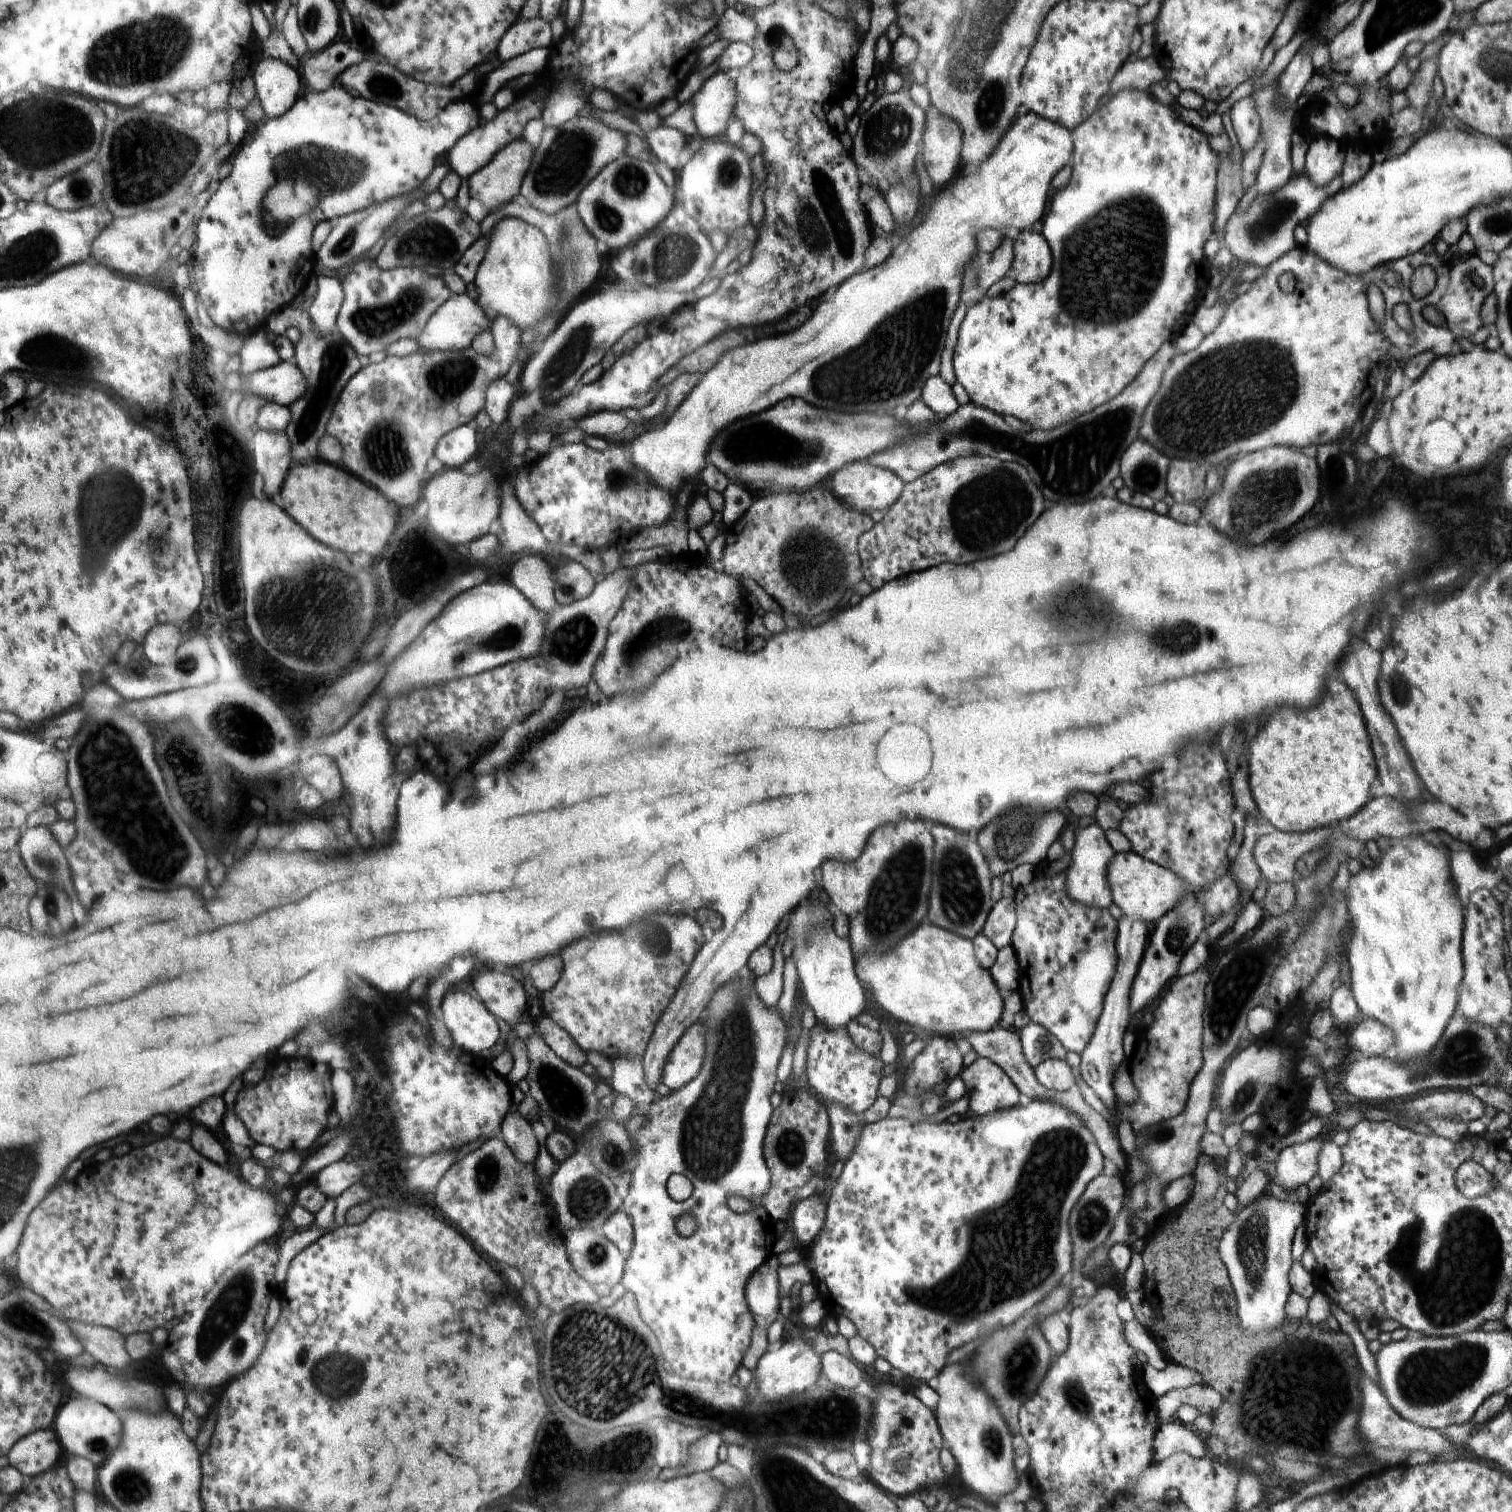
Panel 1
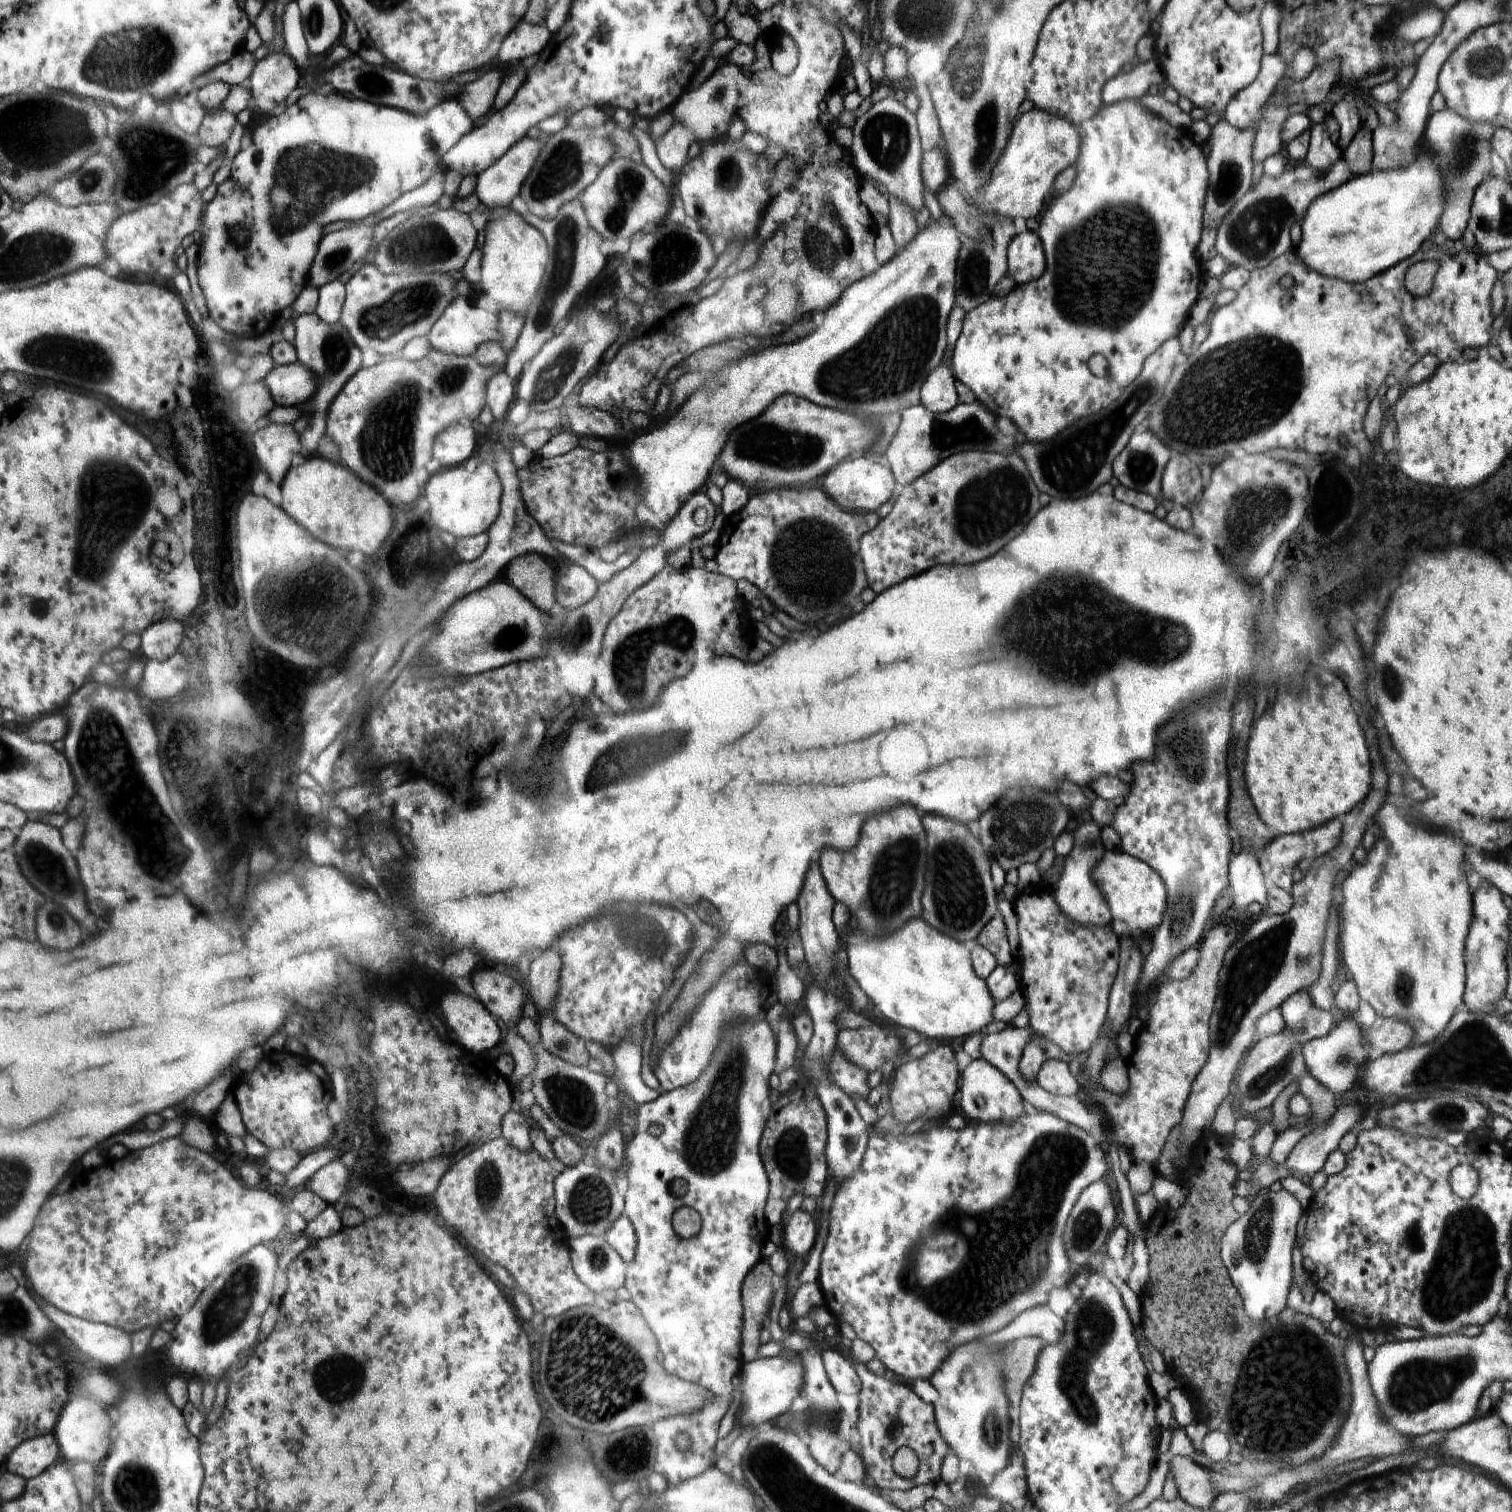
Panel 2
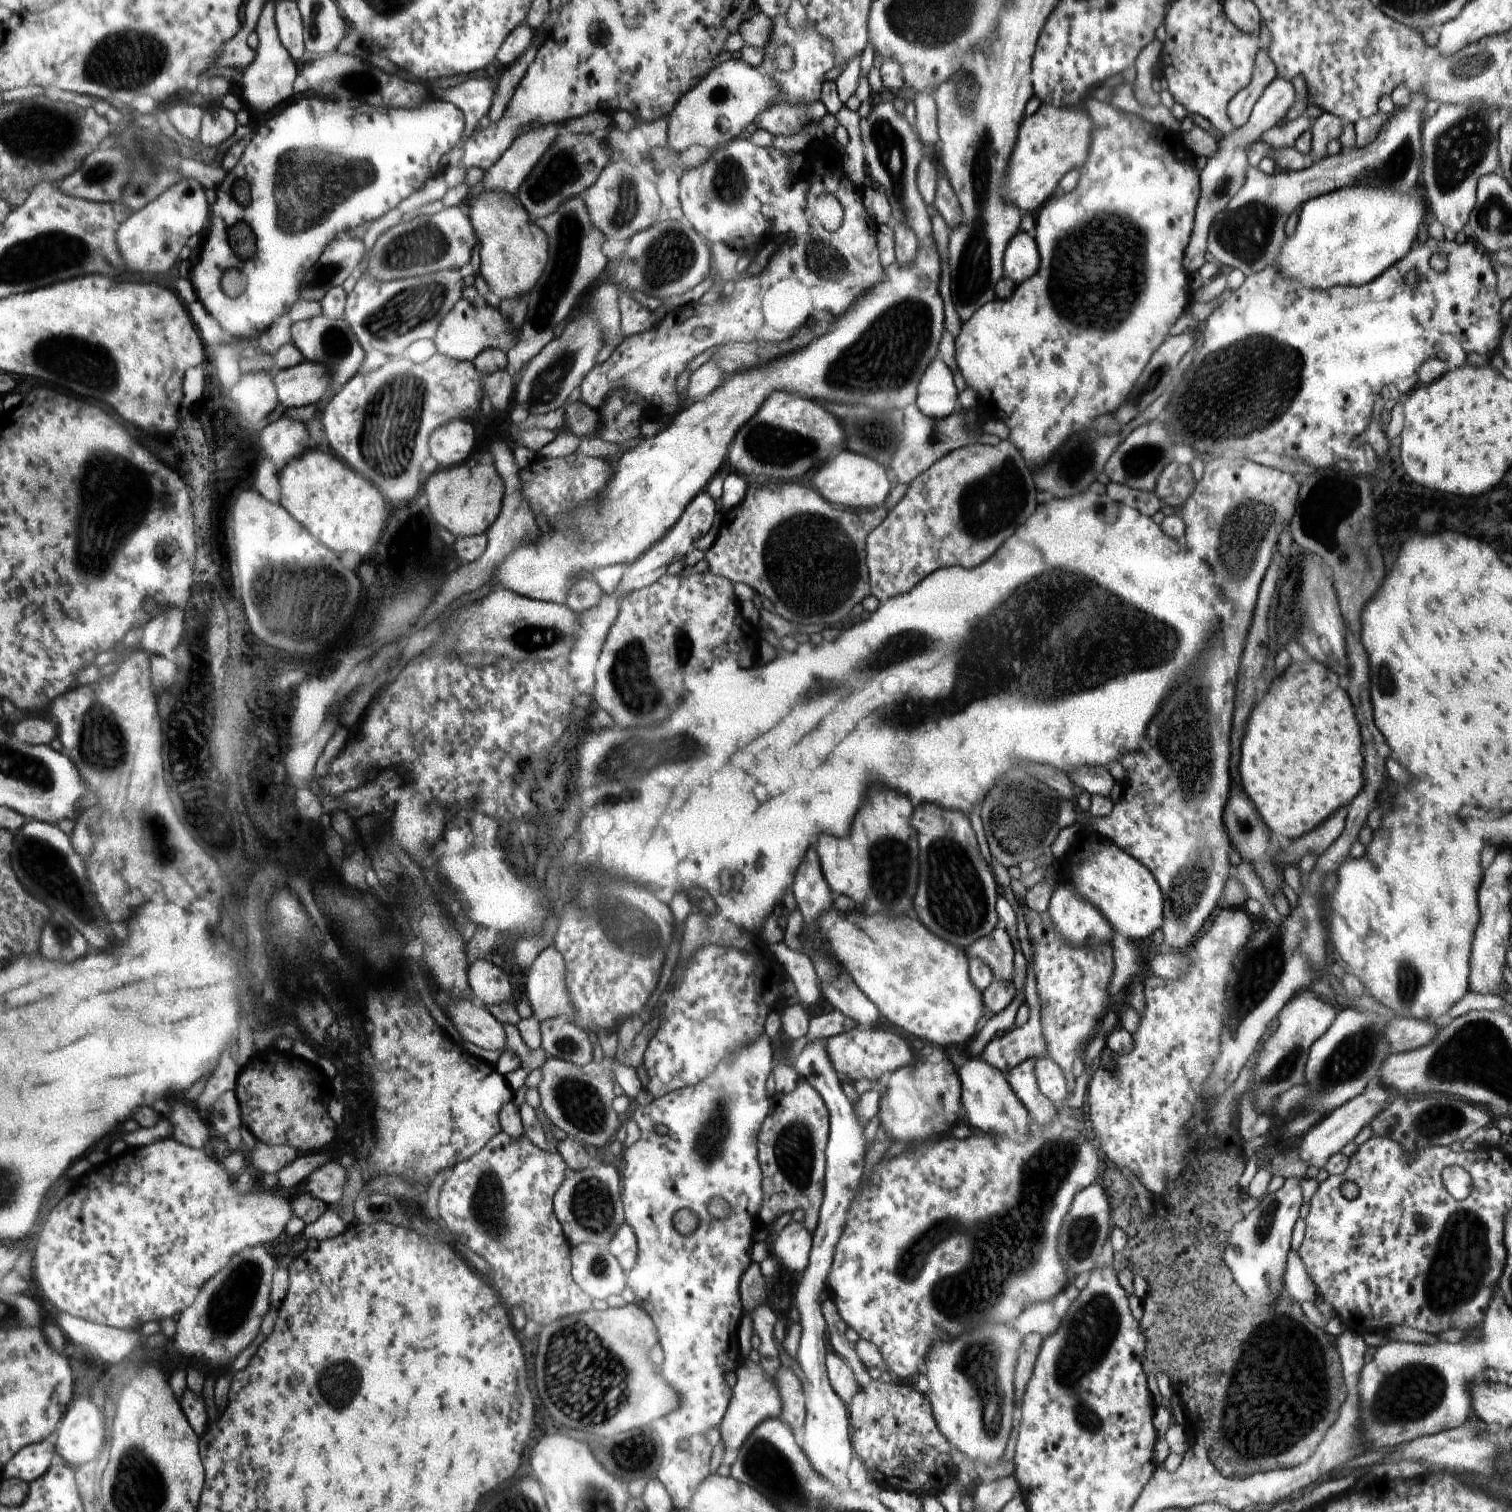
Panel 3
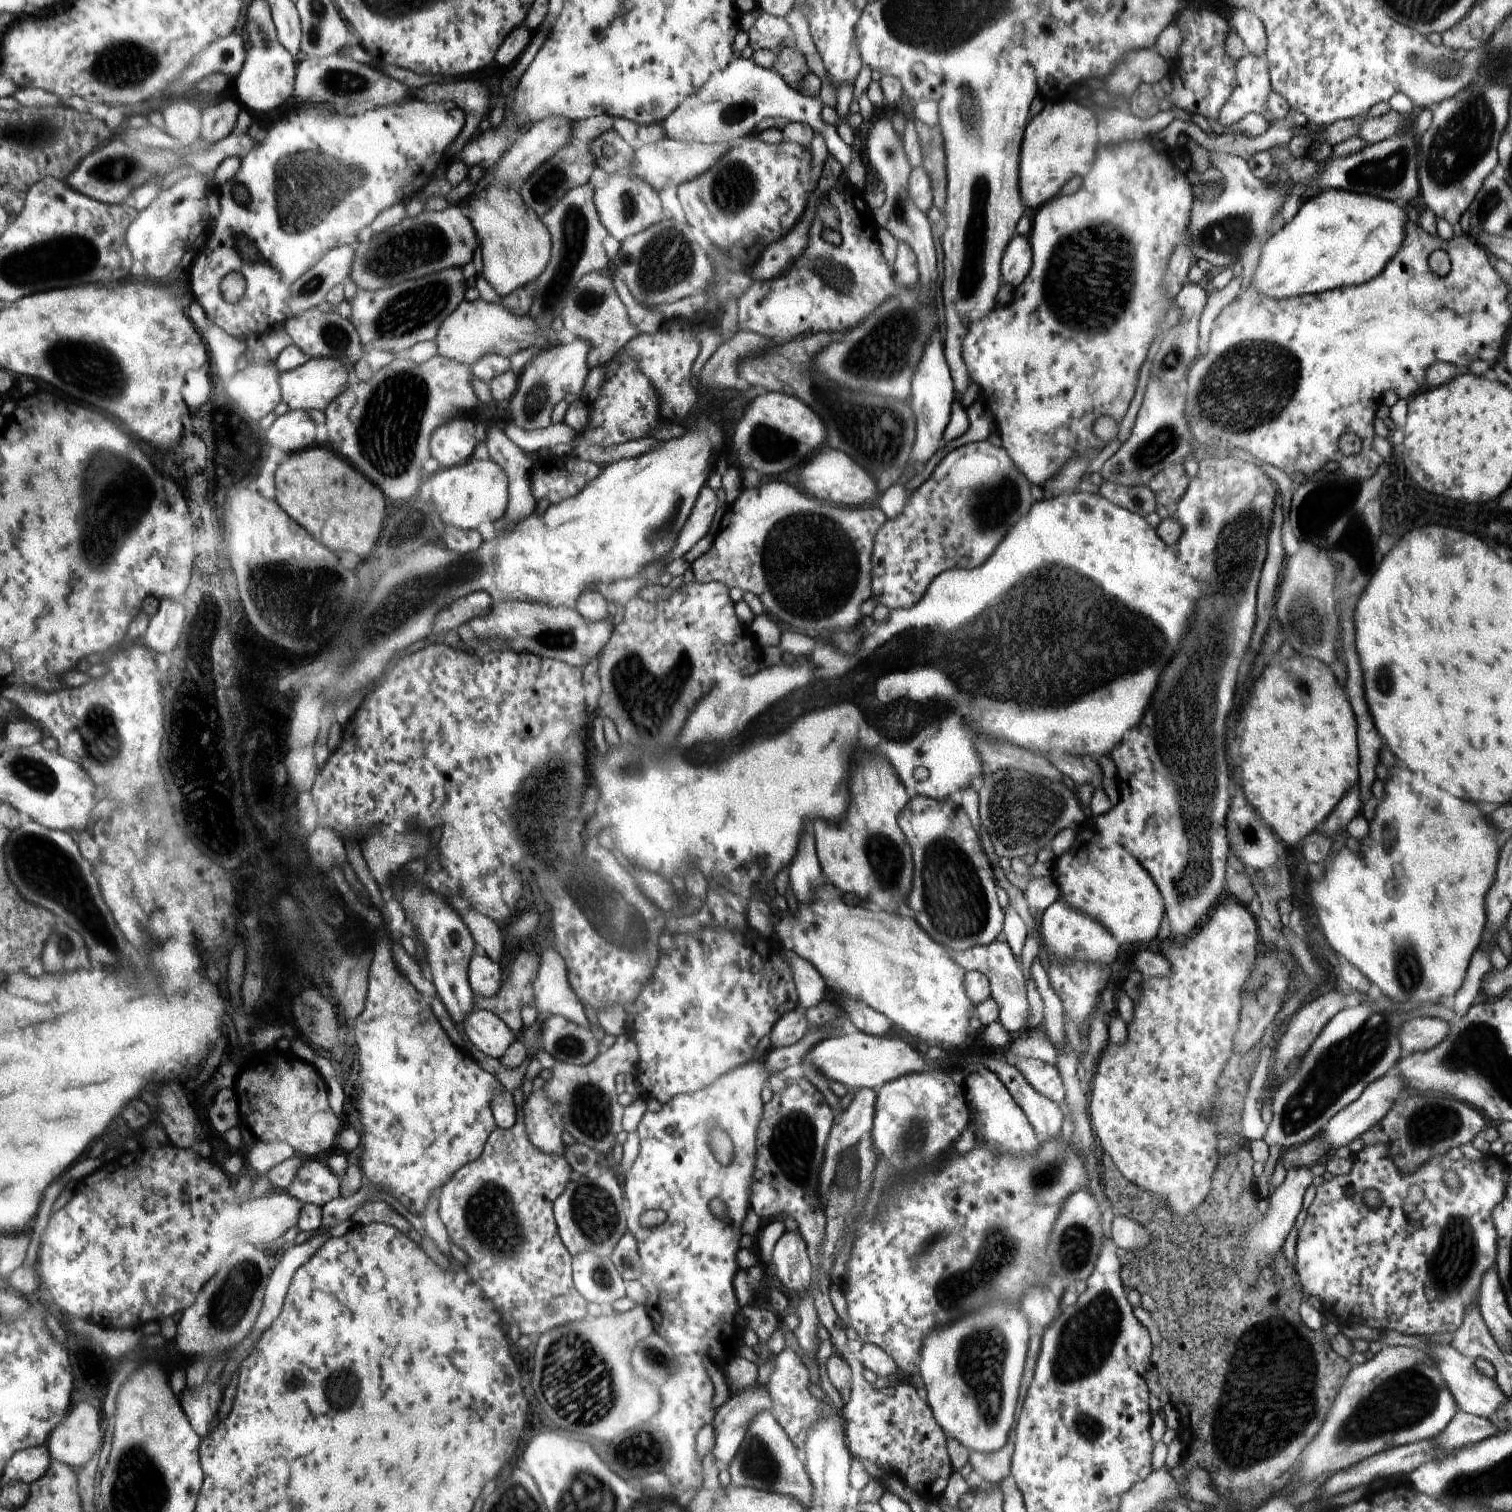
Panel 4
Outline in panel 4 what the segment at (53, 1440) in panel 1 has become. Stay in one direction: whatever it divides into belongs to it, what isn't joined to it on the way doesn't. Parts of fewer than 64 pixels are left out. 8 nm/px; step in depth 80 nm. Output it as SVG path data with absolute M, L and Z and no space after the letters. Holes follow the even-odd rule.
M49 1442L16 1453L2 1476L2 1485L8 1486L17 1482L32 1484L39 1481L50 1472L53 1459Z

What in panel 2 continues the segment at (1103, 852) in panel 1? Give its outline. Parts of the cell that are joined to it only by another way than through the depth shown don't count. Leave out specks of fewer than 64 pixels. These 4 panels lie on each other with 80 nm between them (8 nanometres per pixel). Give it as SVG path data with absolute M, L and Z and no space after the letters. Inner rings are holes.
M1094 820L1086 821L1074 832L1075 845L1065 858L1061 876L1054 886L1054 890L1056 890L1055 902L1062 908L1062 912L1075 923L1087 927L1093 925L1103 927L1110 925L1113 918L1104 895L1091 879L1092 869L1105 850L1100 840L1101 828L1094 822Z

